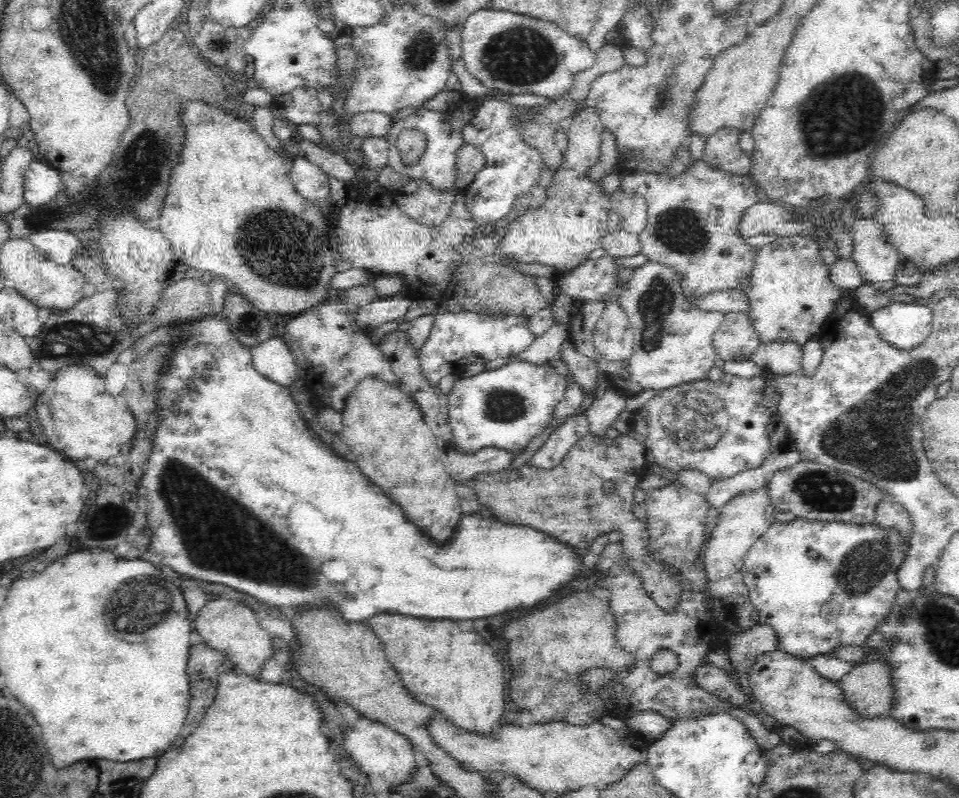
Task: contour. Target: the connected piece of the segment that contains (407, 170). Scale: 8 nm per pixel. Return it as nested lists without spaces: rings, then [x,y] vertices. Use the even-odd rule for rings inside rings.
[[[425,107],[415,109],[402,123],[394,123],[392,130],[388,131],[384,137],[389,148],[387,164],[396,174],[400,174],[400,178],[423,180],[435,192],[446,192],[446,190],[456,187],[456,152],[467,142],[462,137],[462,128],[452,129],[452,124],[446,123],[444,112],[429,110]],[[404,128],[415,128],[426,135],[427,146],[425,154],[414,166],[406,166],[401,161],[401,156],[397,149],[397,136]]]

